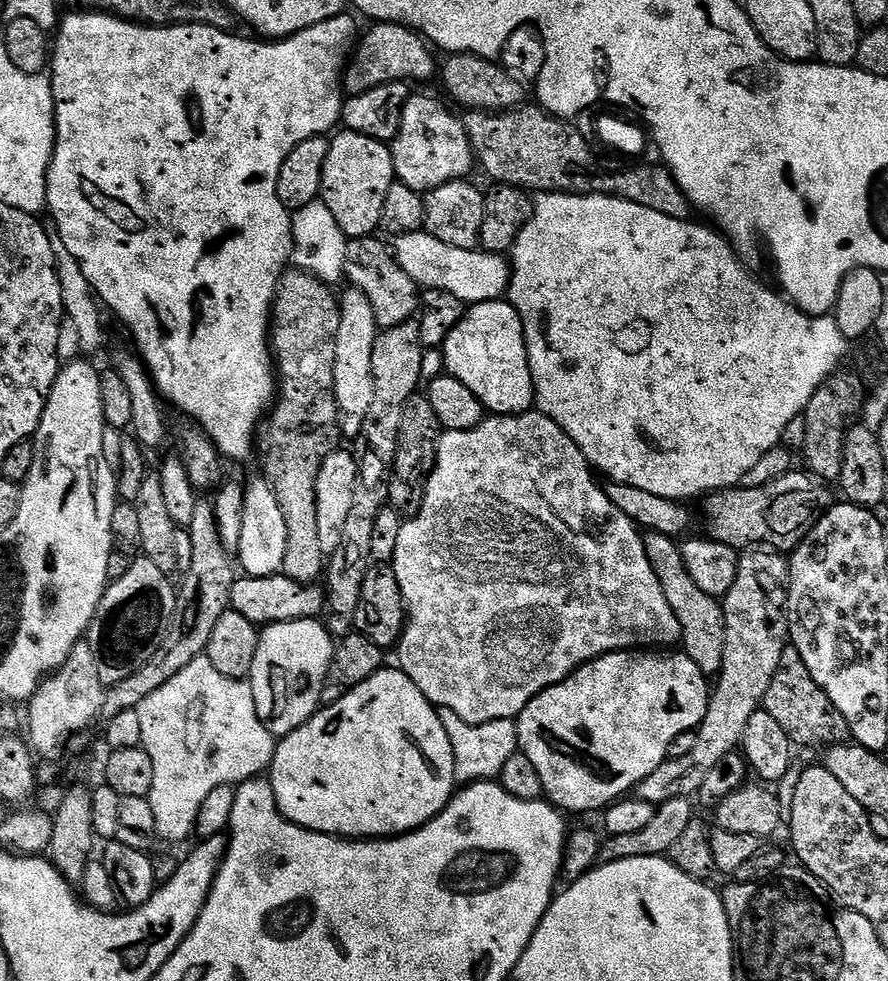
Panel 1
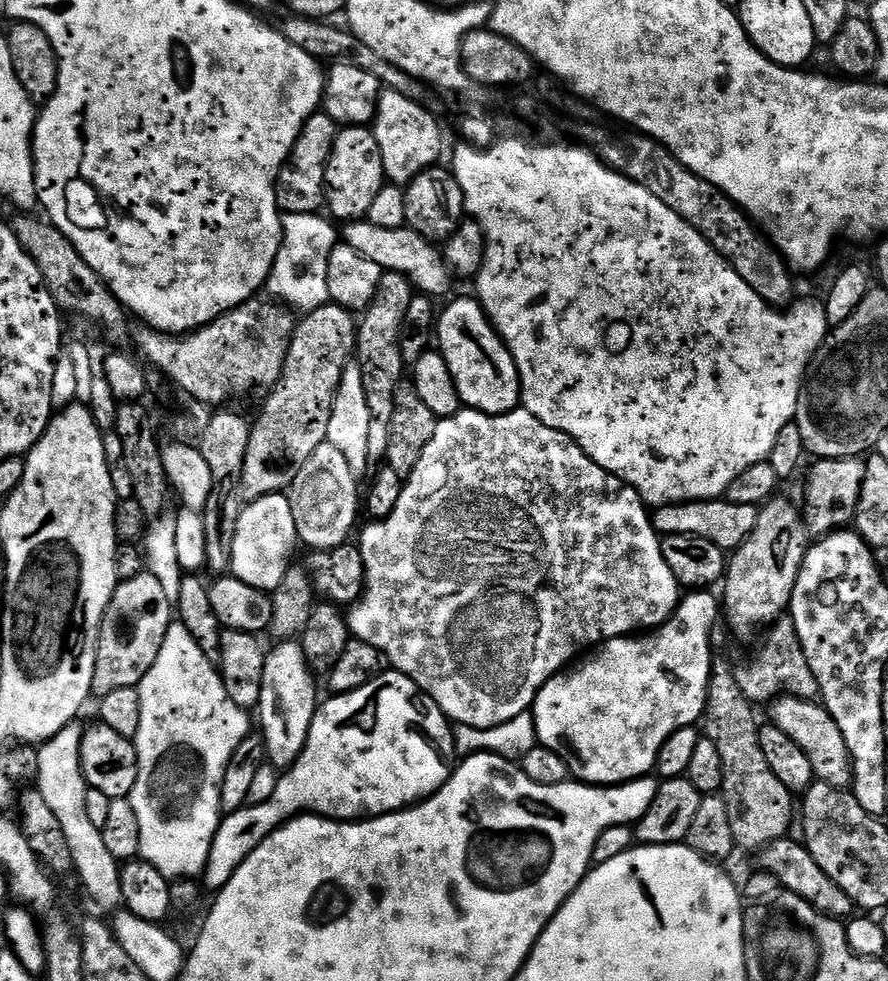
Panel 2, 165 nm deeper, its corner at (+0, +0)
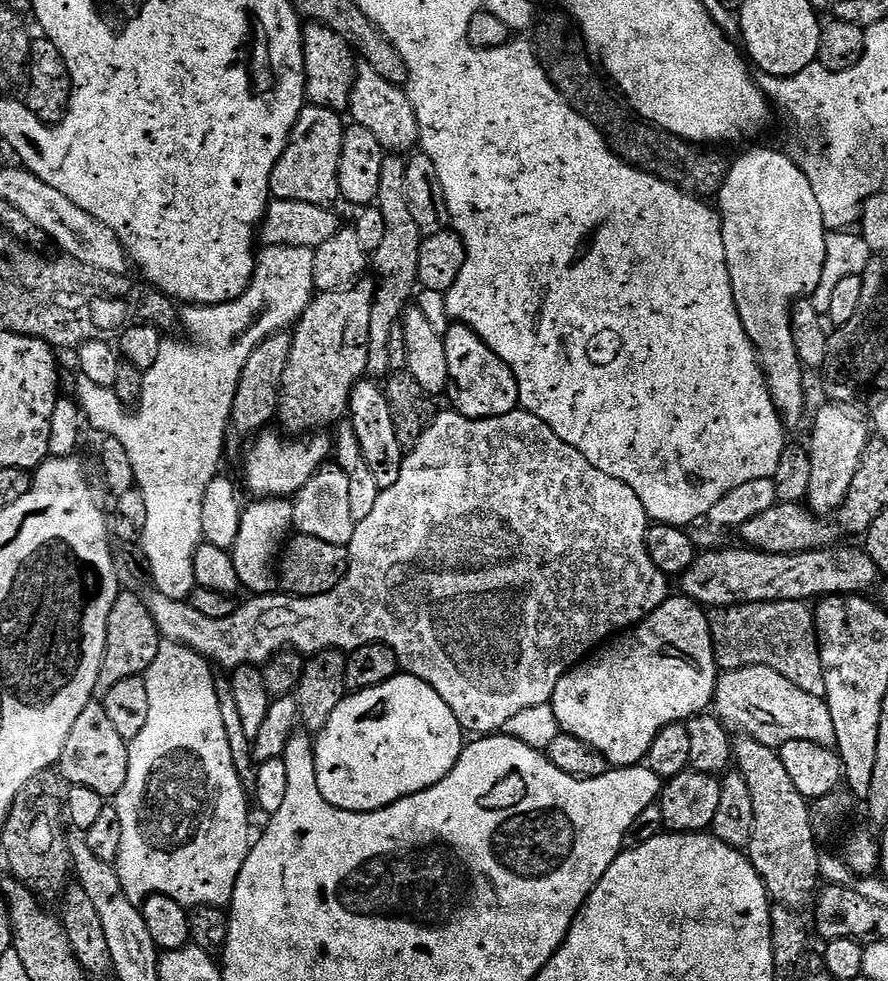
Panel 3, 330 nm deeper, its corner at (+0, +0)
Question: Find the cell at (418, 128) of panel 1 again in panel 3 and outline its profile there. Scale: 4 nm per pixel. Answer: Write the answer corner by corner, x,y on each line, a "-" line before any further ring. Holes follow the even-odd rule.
361,63
356,69
354,90
348,103
348,112
351,123
366,126
366,130
370,130
374,138
378,138
385,153
408,154
417,147
420,127
407,91
401,85
386,82
382,74
374,74
372,67
366,63

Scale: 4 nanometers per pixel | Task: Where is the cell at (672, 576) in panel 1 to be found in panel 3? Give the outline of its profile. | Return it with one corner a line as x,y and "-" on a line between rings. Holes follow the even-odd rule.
741,735
734,744
734,764
746,778
746,786
750,786
750,798
754,801
754,830
752,837
746,849
748,861
754,866
756,873
762,878
762,882
768,888
768,895
777,904
784,904
787,908
794,908
797,910
804,910
813,903
814,897
817,895
818,887
816,883
821,883
821,876
819,874
819,856
822,853
821,849
816,848
816,840
818,841
818,833
814,827
814,812
810,807
809,801
805,800
802,794
798,794
798,789
794,787
794,782
790,779
790,774
786,774
786,766
782,766
782,758
779,751
775,748
767,748
762,746
762,742
752,740
749,736

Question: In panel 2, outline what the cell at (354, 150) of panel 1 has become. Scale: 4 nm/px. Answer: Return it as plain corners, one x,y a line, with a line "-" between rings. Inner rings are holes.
341,127
336,133
334,150
326,170
327,211
340,222
365,219
374,198
378,198
378,190
382,190
385,183
382,150
378,150
378,142
371,127

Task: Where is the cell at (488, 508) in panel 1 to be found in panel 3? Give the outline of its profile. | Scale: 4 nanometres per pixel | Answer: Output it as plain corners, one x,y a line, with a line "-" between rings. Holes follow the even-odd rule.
455,410
441,411
432,425
422,434
418,443
413,444
402,462
402,474
394,486
381,491
374,510
367,518
356,521
352,541
348,543
348,572
344,581
334,590
321,596
289,596
287,594
256,594
249,604
241,603
230,614
230,618
206,618
198,614
191,602
184,604
167,596
164,592
147,593
144,605
150,610
165,641
184,644
200,656
218,663
224,670
231,670
243,664
263,666
273,660
277,652
291,650
305,657
314,656
331,648
351,650
379,642
390,646
400,659
400,667
409,676
416,676
427,682
433,690
454,710
460,727
468,734
496,734
504,729
506,722
521,710
530,706
542,706
551,701
554,686
564,677
565,672
590,656
598,647
612,637
640,624
668,599
669,579
658,570
646,550
646,538
650,527
648,515
642,500
630,486
611,478
608,474
590,466
574,446
562,442
550,426
542,423
537,416
517,410
505,416
492,416
489,420
471,420

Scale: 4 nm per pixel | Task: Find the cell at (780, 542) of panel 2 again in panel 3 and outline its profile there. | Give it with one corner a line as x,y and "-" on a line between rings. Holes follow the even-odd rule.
824,402
816,412
816,421
812,424
812,441
807,441
806,447
810,453
810,490
806,501
807,507
820,518
828,518
839,513
848,496
850,486
854,482
854,474
858,474
858,466
868,448
870,439
870,424
863,420
840,402

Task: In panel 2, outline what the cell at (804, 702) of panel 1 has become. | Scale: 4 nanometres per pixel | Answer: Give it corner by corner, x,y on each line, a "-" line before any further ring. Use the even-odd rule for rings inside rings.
781,618
767,629
768,637
764,645
756,652
756,657
749,664
735,669
738,686
742,686
742,694
746,694
753,706
767,705
781,696
797,696
803,700
816,700
820,696
818,678
814,678
814,670
806,662
806,654
802,650
802,642
798,638
798,630
790,618

